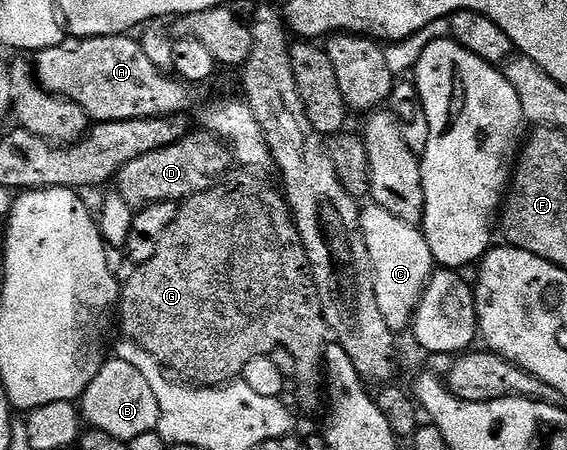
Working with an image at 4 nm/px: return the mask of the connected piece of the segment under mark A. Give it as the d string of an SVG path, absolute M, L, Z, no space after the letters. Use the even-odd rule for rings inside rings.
M127 34L84 36L62 40L52 48L42 48L33 56L35 79L45 91L81 106L95 122L186 113L191 104L192 89L174 75L160 72L153 62L149 62L140 41L131 38Z

